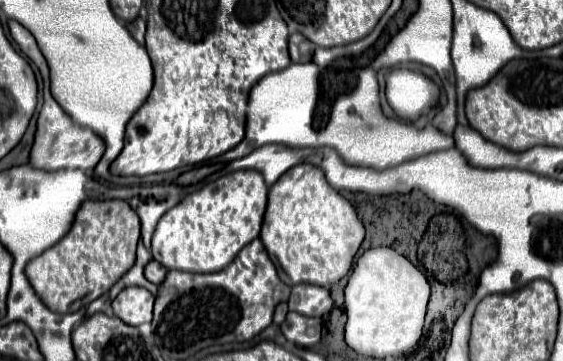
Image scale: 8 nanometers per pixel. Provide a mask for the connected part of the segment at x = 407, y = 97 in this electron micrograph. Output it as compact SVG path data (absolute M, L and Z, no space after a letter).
M397 68L387 74L387 102L399 118L417 120L437 102L439 88L423 74L409 68Z

